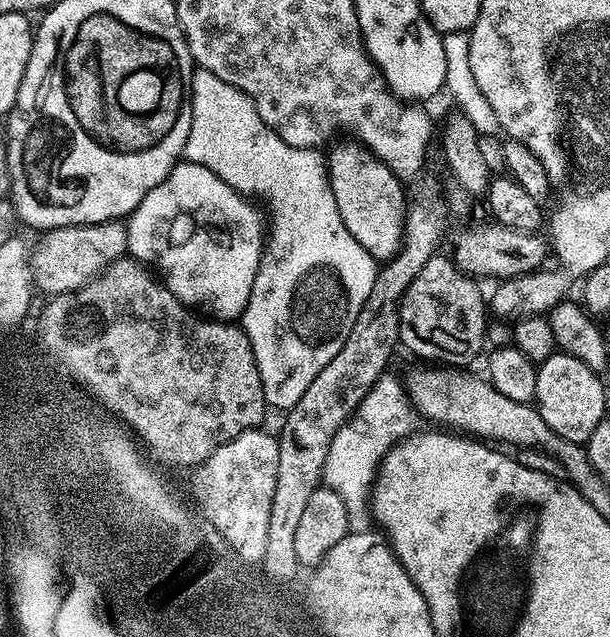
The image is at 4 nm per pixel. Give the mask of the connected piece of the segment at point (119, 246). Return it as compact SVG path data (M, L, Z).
M118 221L110 223L92 223L86 226L56 227L43 232L41 239L35 244L39 250L36 255L39 281L44 287L52 290L52 259L54 269L68 269L68 287L80 283L98 263L106 263L110 257L115 257L127 250L127 228Z

